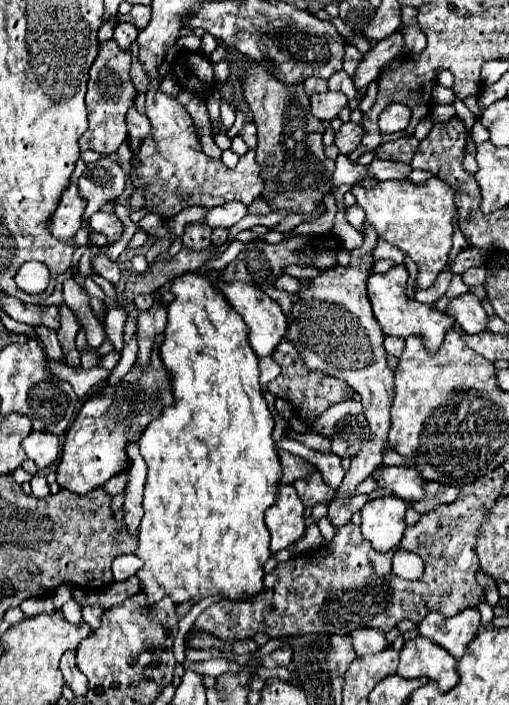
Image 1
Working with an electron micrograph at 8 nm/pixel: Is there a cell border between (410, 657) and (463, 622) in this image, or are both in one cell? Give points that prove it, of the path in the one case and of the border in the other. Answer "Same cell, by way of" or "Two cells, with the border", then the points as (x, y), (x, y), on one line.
Two cells, with the border (419, 635), (437, 643), (457, 660)

